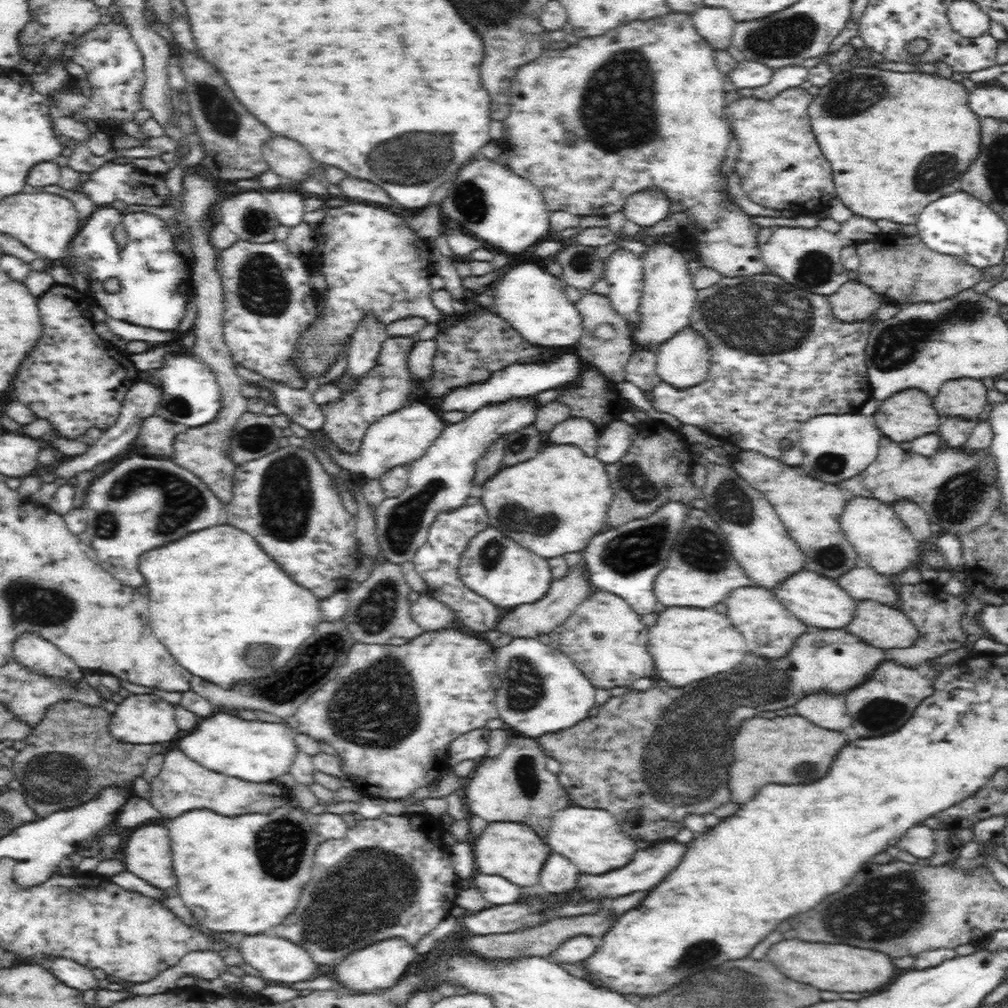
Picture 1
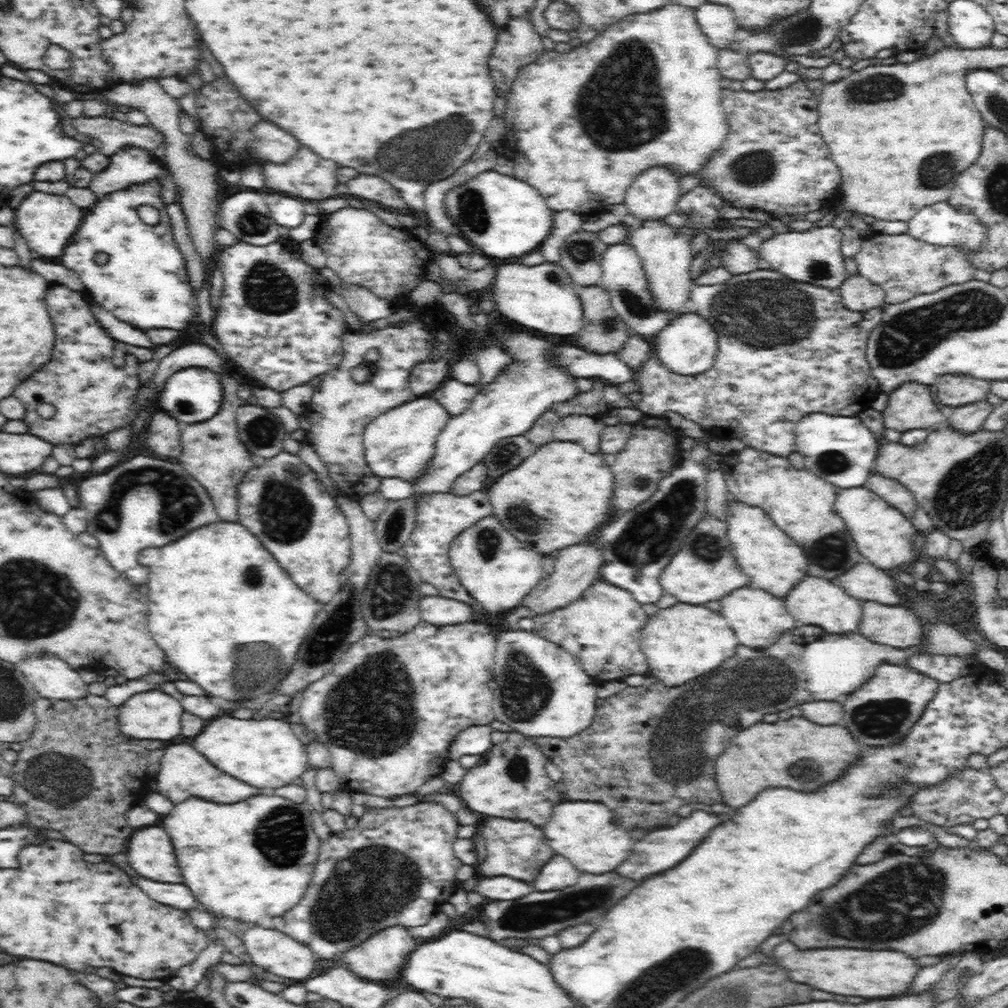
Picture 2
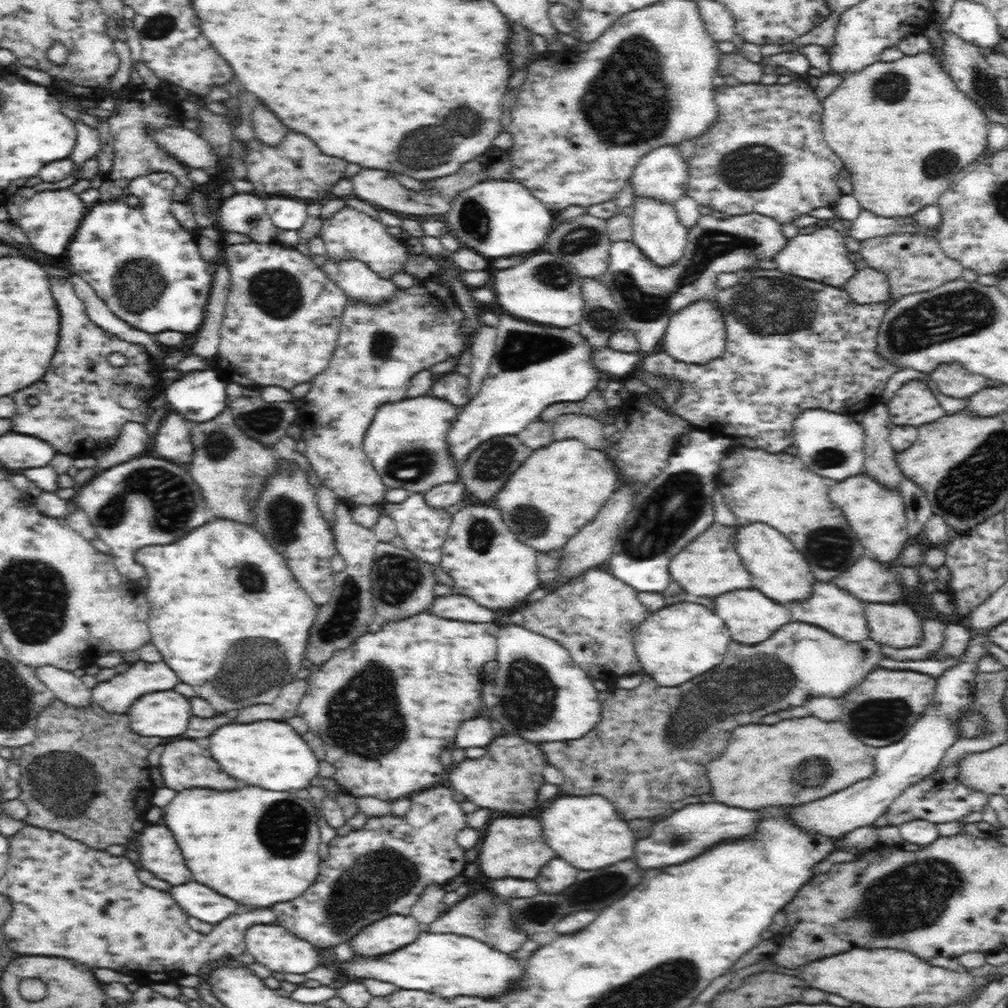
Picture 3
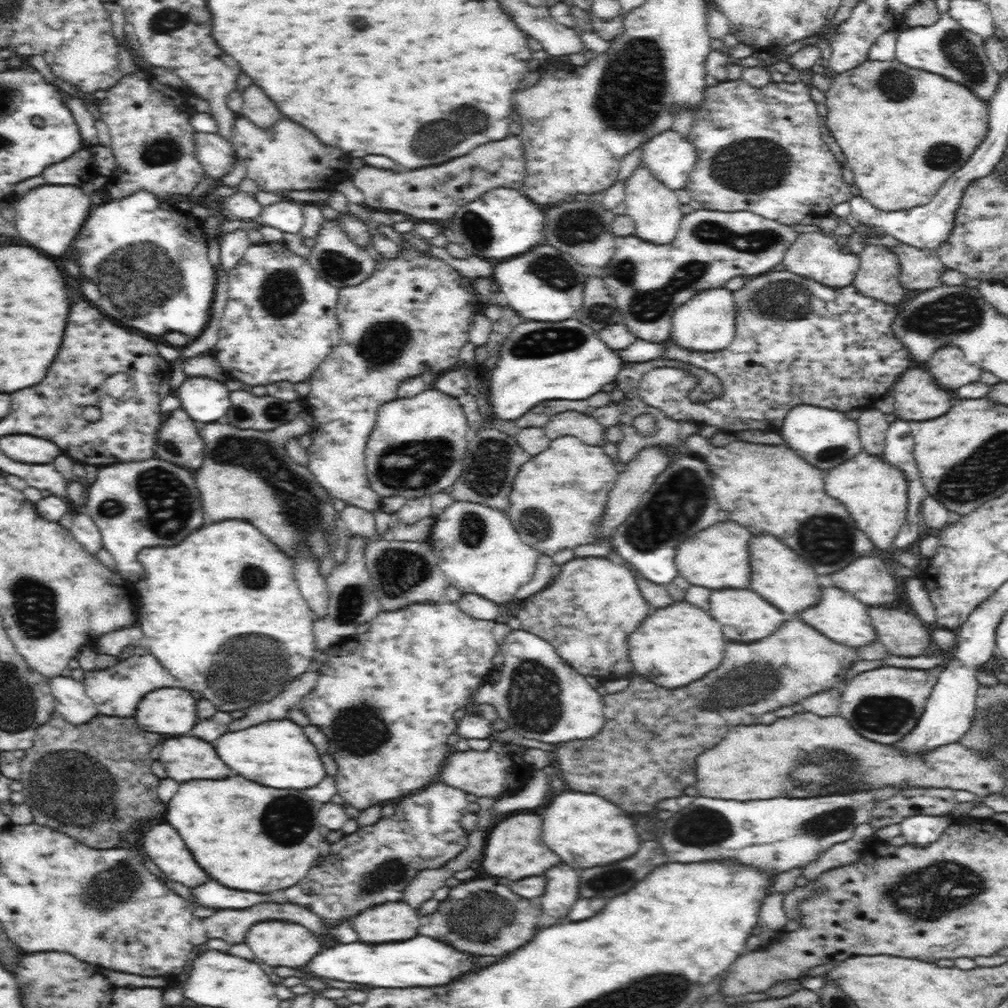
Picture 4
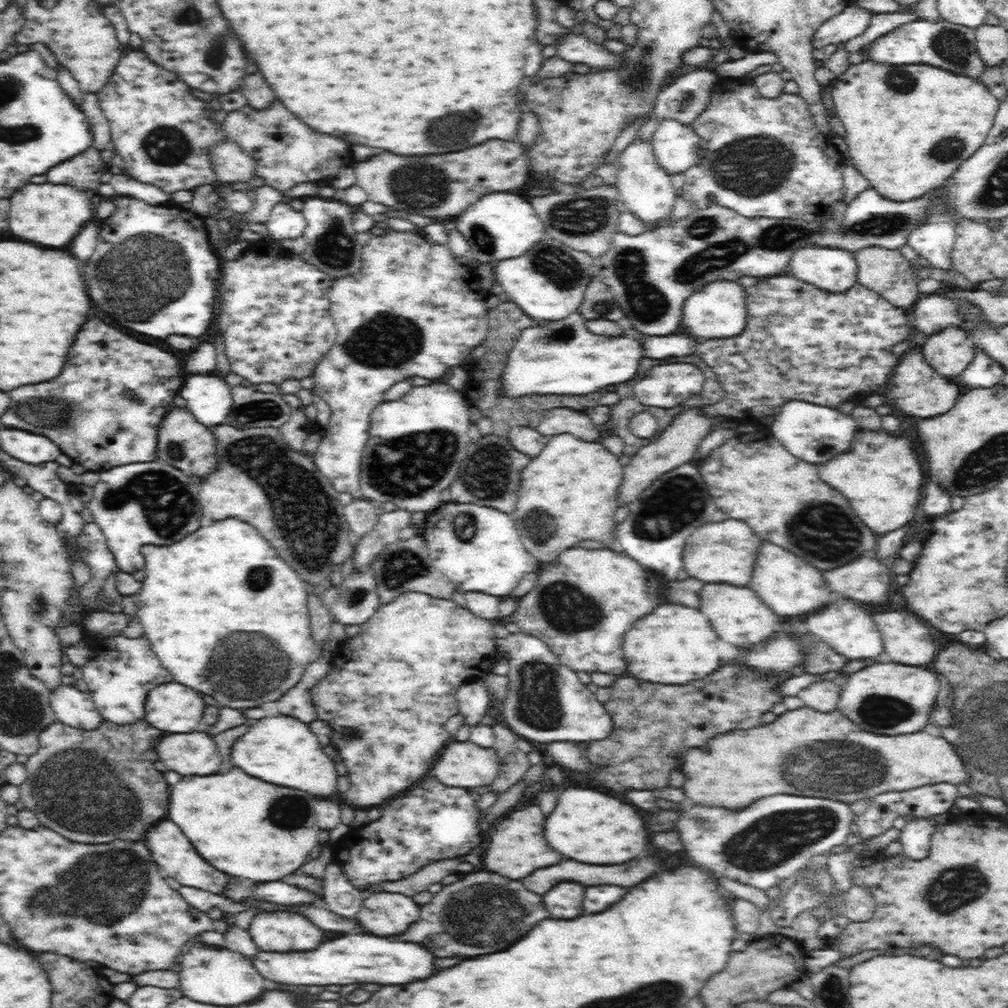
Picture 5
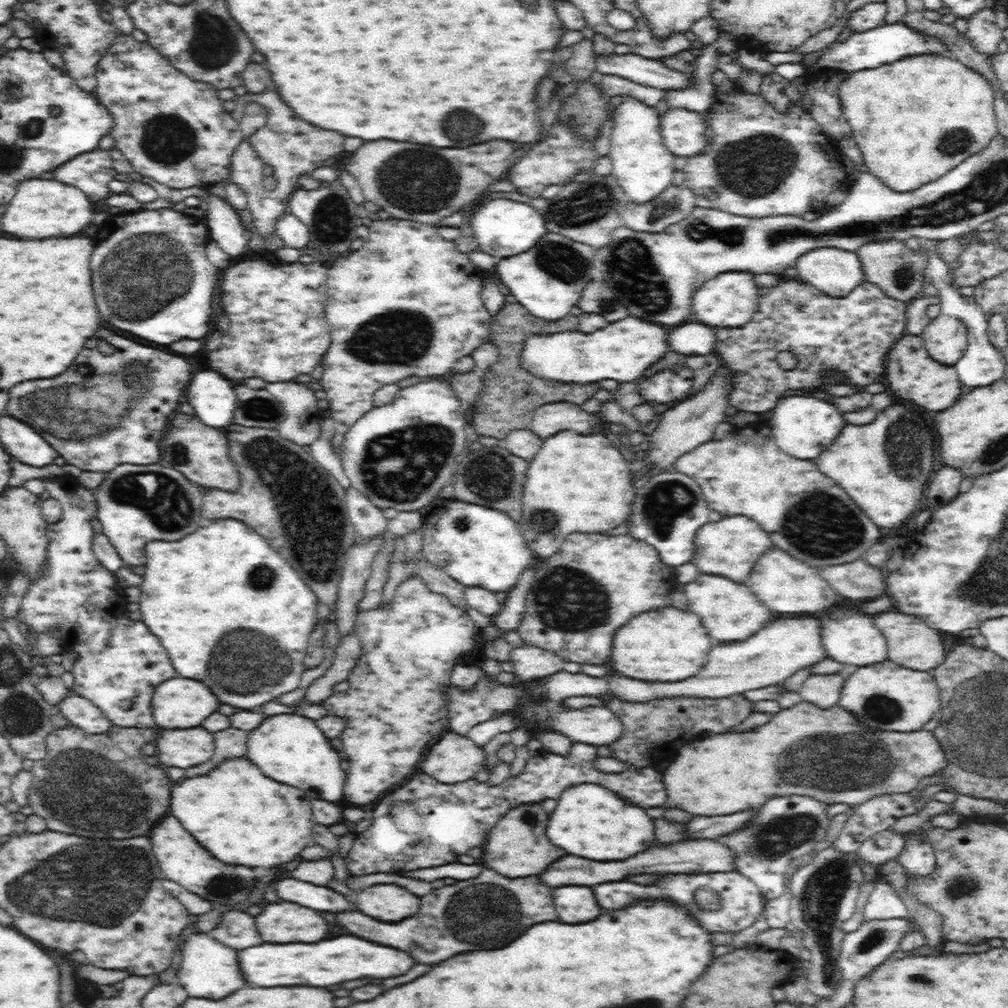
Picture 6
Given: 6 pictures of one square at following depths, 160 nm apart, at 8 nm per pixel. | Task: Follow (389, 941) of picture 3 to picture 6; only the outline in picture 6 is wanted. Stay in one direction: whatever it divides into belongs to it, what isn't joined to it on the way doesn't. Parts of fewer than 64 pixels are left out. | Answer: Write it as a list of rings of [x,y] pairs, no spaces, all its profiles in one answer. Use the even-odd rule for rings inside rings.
[[[392,884],[370,886],[352,896],[356,908],[380,922],[402,922],[418,912],[420,900],[408,890]]]

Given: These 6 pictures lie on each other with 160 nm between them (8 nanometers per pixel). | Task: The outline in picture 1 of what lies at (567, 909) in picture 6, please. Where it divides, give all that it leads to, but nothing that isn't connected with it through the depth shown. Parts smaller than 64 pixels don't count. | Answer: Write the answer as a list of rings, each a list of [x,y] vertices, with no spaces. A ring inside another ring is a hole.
[[[550,854],[542,872],[540,872],[540,884],[538,886],[552,894],[561,894],[573,890],[577,884],[577,878],[581,874],[576,864],[572,864],[568,858],[560,854]]]

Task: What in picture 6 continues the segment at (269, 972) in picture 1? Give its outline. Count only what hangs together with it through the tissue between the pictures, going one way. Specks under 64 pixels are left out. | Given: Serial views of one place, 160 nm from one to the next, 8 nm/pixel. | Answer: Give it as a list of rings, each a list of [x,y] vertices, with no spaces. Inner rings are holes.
[[[288,902],[266,906],[254,920],[262,942],[268,944],[312,944],[324,940],[328,932],[328,924],[318,912]]]

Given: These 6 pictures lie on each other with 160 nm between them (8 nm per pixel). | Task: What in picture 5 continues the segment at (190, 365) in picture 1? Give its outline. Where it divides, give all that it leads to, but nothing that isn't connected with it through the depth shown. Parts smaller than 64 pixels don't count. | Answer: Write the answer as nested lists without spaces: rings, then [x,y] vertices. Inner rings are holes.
[[[190,376],[177,390],[186,400],[186,409],[206,426],[222,424],[232,406],[230,386],[214,376]]]

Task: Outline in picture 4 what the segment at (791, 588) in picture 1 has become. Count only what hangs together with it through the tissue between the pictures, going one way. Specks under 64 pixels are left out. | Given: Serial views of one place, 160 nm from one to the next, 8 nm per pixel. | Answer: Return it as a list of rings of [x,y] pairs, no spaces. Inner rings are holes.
[[[828,586],[828,588],[822,588],[820,602],[816,606],[806,608],[798,614],[792,614],[790,618],[808,622],[810,626],[816,627],[822,634],[838,643],[858,647],[876,640],[876,632],[872,630],[872,624],[870,624],[870,618],[866,612],[868,612],[868,608],[862,602],[858,602],[852,594],[838,590],[834,586]]]

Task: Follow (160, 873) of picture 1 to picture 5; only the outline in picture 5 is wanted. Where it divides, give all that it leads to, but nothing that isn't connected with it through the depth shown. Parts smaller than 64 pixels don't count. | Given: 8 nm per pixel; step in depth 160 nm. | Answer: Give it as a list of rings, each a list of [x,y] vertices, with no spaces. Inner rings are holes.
[[[170,820],[168,822],[160,822],[160,824],[156,824],[156,826],[152,826],[148,830],[146,847],[152,852],[151,856],[157,864],[157,868],[163,874],[175,878],[182,886],[220,893],[230,883],[228,878],[224,878],[224,874],[220,874],[218,870],[212,870],[212,866],[208,866],[208,862],[204,862],[196,854],[196,850],[188,842],[188,838],[182,834],[180,827],[174,822],[170,822]]]

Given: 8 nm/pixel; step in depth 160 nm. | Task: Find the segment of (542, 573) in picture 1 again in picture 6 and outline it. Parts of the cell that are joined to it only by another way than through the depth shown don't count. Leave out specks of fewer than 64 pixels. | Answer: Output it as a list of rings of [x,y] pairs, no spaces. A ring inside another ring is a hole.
[[[460,500],[443,501],[426,517],[422,527],[423,551],[421,556],[436,565],[465,587],[480,587],[490,592],[511,591],[520,575],[536,564],[536,556],[527,548],[519,525],[514,518],[493,508],[466,504]]]

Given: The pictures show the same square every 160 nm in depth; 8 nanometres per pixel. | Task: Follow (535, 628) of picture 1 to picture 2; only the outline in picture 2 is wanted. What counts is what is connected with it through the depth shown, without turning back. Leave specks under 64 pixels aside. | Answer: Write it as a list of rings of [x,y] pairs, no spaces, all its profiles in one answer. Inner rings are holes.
[[[583,542],[570,549],[562,549],[559,556],[555,558],[555,568],[544,580],[535,586],[535,590],[526,598],[523,598],[520,605],[528,608],[536,617],[545,617],[553,612],[571,607],[577,600],[580,600],[584,593],[594,583],[599,581],[598,571],[602,564],[601,550],[595,546]]]

